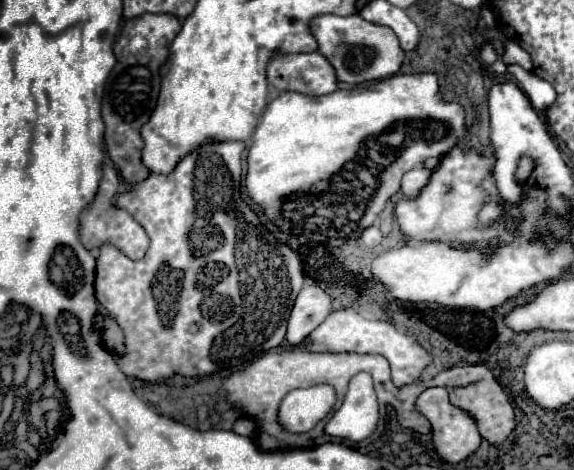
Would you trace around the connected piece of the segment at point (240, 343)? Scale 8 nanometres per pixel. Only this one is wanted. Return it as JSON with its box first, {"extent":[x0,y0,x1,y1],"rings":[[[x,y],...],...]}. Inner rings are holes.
{"extent":[96,141,304,381],"rings":[[[224,141],[224,143],[206,143],[204,147],[192,151],[190,155],[186,155],[176,169],[170,175],[150,175],[148,179],[136,183],[130,191],[124,191],[118,195],[116,199],[116,207],[118,209],[126,209],[148,233],[150,237],[150,247],[146,251],[146,255],[138,261],[128,259],[118,247],[114,247],[112,243],[104,243],[98,249],[98,267],[96,267],[96,299],[100,301],[100,305],[108,311],[108,315],[120,325],[120,329],[124,331],[124,345],[126,351],[124,353],[114,353],[114,361],[118,363],[118,367],[128,375],[128,377],[136,377],[142,381],[160,381],[172,375],[182,375],[182,377],[206,377],[212,373],[220,373],[220,371],[236,371],[236,369],[244,369],[246,365],[250,365],[252,361],[256,361],[262,353],[278,347],[284,341],[286,335],[286,323],[288,323],[288,313],[294,305],[294,299],[298,295],[298,291],[302,289],[304,283],[304,271],[302,271],[302,263],[300,263],[300,255],[298,251],[294,251],[290,245],[280,243],[258,219],[256,211],[242,199],[238,187],[242,187],[242,151],[244,151],[244,143],[242,141]],[[196,229],[198,231],[198,239],[202,239],[202,243],[218,243],[222,247],[200,255],[198,251],[194,251],[192,241],[190,241],[190,231]]]}

